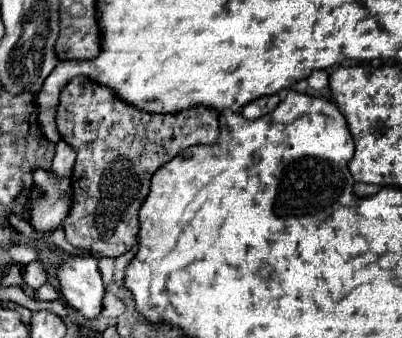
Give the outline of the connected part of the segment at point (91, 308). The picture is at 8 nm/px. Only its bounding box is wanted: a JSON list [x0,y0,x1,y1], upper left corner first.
[58,256,106,320]

